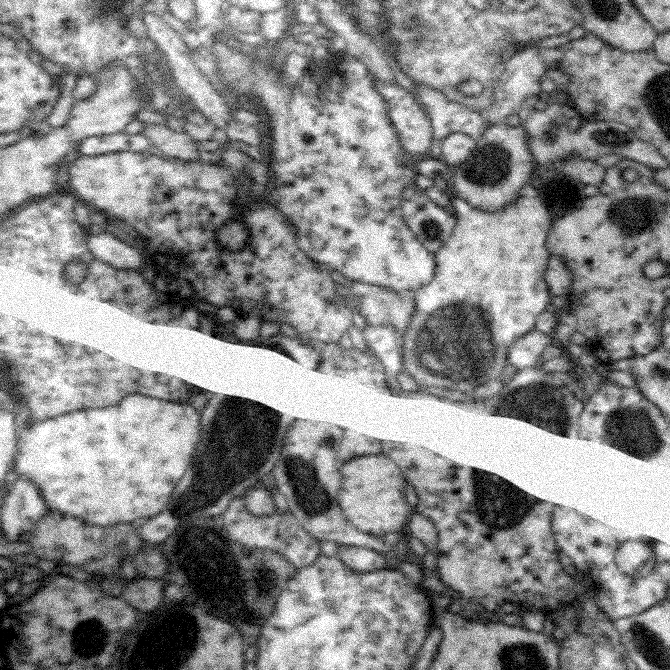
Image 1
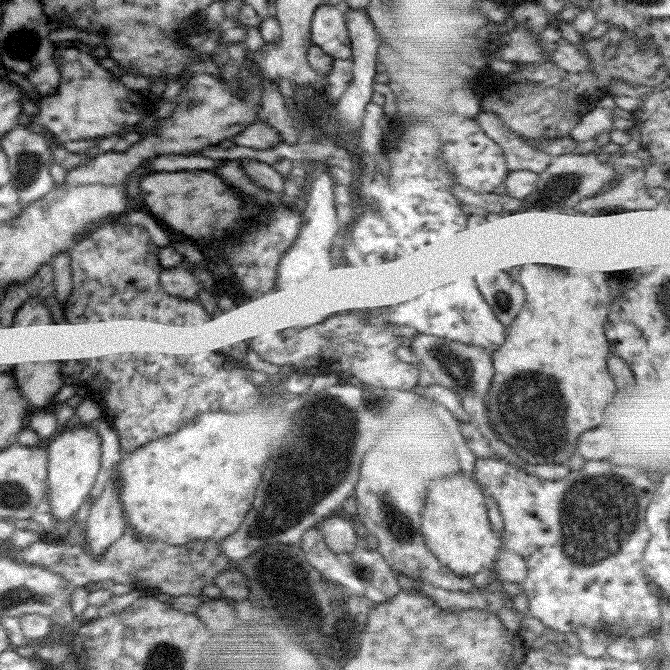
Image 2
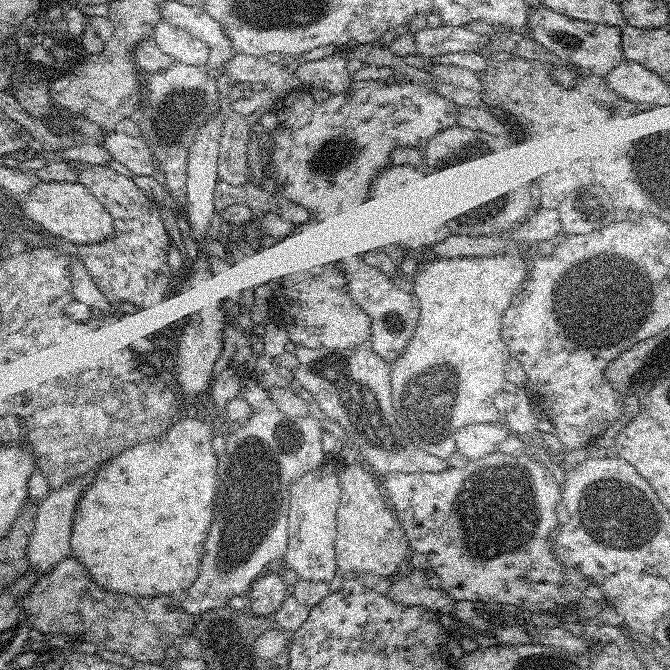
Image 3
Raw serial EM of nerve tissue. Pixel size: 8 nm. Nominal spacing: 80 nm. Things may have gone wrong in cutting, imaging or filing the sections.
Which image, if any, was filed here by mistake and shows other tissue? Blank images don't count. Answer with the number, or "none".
none

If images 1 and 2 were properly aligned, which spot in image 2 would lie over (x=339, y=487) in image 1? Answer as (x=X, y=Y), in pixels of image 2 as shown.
(x=424, y=516)

